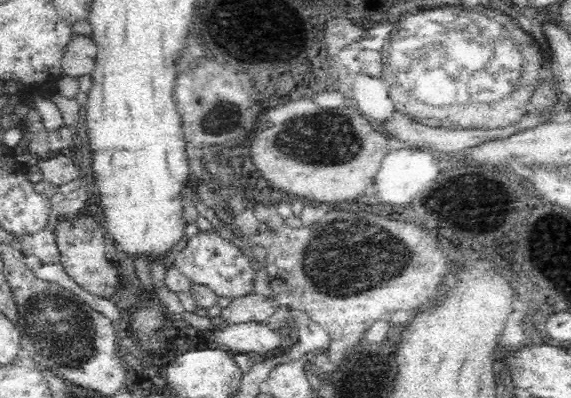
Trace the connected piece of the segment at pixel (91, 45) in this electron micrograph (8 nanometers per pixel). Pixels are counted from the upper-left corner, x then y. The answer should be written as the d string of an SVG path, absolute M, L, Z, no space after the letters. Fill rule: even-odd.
M70 36L60 62L62 72L74 77L89 75L95 66L97 51L96 42L89 36Z

